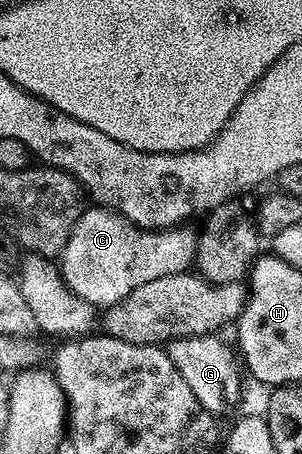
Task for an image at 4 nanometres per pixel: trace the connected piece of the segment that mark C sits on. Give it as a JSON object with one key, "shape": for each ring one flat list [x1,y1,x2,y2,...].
{"shape":[[100,205,86,206,78,215,67,237,67,245,59,256,61,279,67,285,67,289,71,289,71,293,75,293,92,307,113,307,139,285,147,285,147,281,155,281,171,273,188,271,194,266,199,235,191,228,192,226,182,225,171,227,167,231,149,231,145,227,136,227,126,215,120,215,118,211,110,211,109,208]]}

